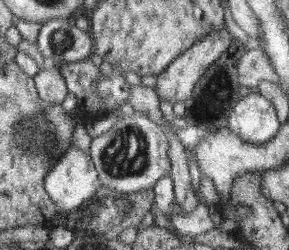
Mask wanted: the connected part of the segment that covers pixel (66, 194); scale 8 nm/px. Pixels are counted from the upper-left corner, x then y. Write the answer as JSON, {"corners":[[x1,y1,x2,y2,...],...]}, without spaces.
{"corners":[[74,145,51,168,45,180,46,193,62,212,79,210,85,201,93,199,97,187,99,177,90,156]]}

